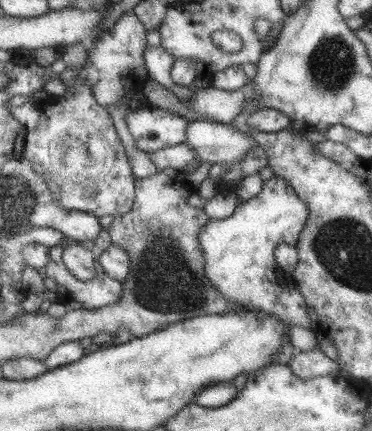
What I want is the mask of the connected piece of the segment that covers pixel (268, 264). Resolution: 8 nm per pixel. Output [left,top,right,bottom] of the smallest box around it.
[199,175,312,330]

